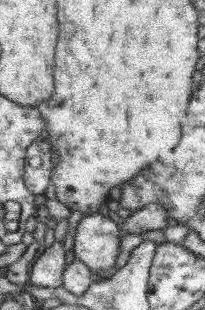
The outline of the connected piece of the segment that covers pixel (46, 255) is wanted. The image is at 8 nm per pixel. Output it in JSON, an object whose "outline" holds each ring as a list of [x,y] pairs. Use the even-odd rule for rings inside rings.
{"outline":[[[54,241],[50,248],[41,249],[31,266],[28,282],[41,288],[57,288],[62,283],[62,270],[65,267],[63,243]]]}

